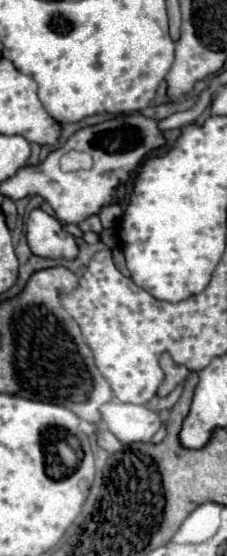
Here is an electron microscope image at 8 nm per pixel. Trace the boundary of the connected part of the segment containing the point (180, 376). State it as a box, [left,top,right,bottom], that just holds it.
[157,354,189,396]

